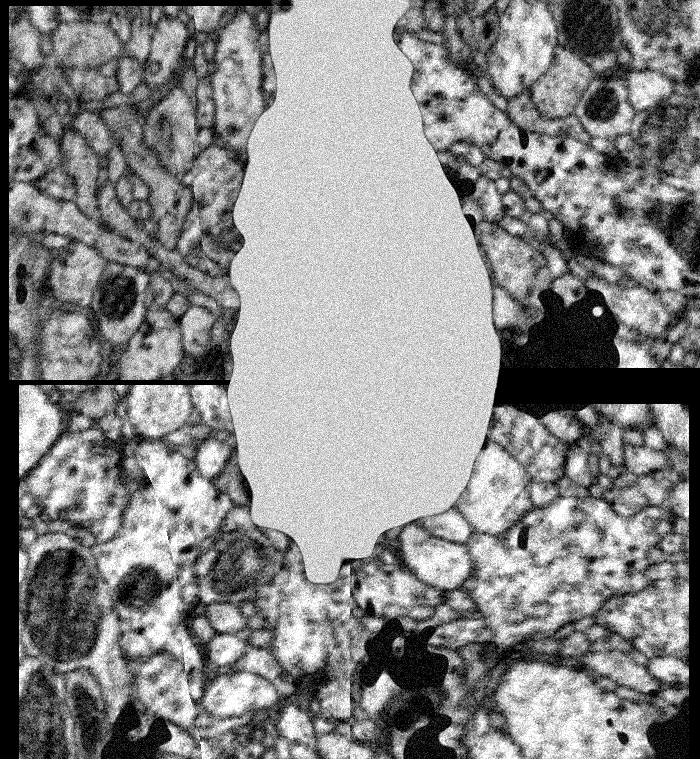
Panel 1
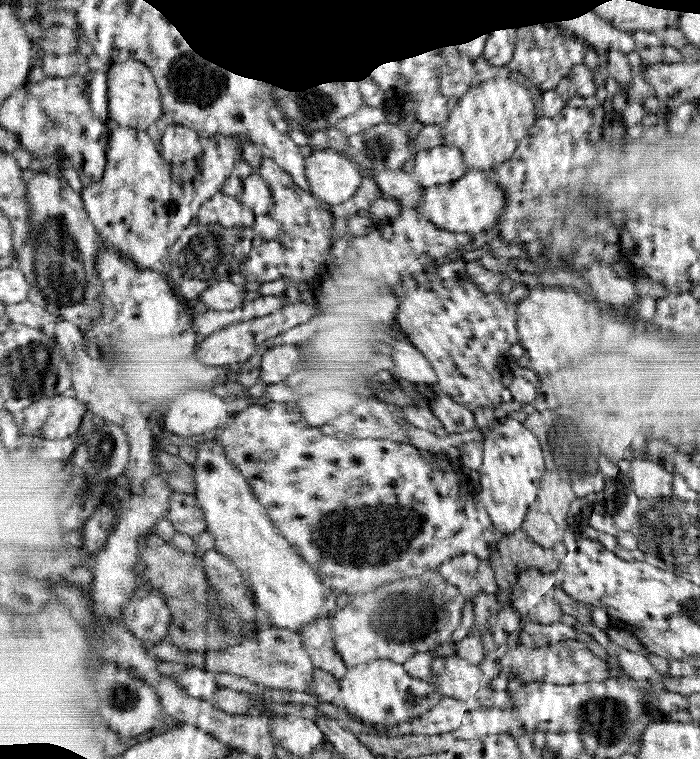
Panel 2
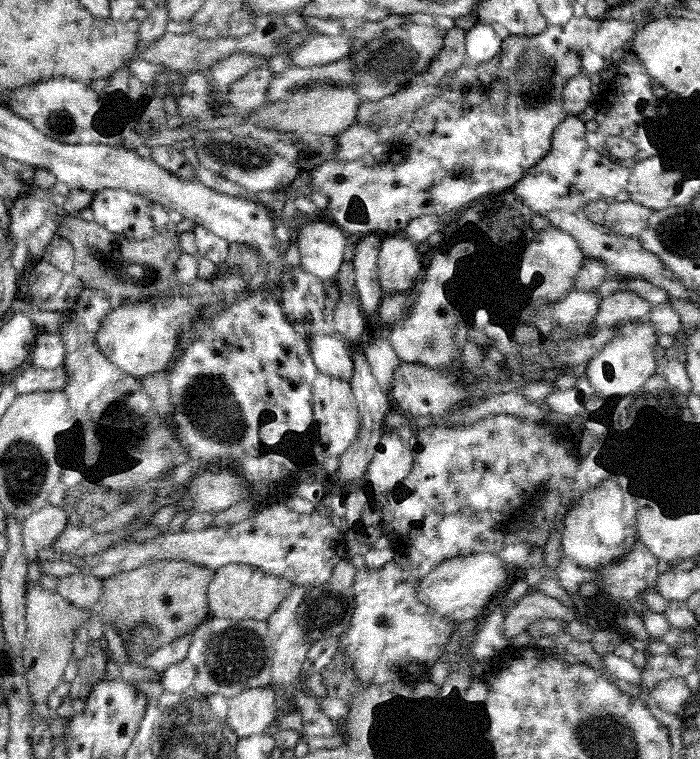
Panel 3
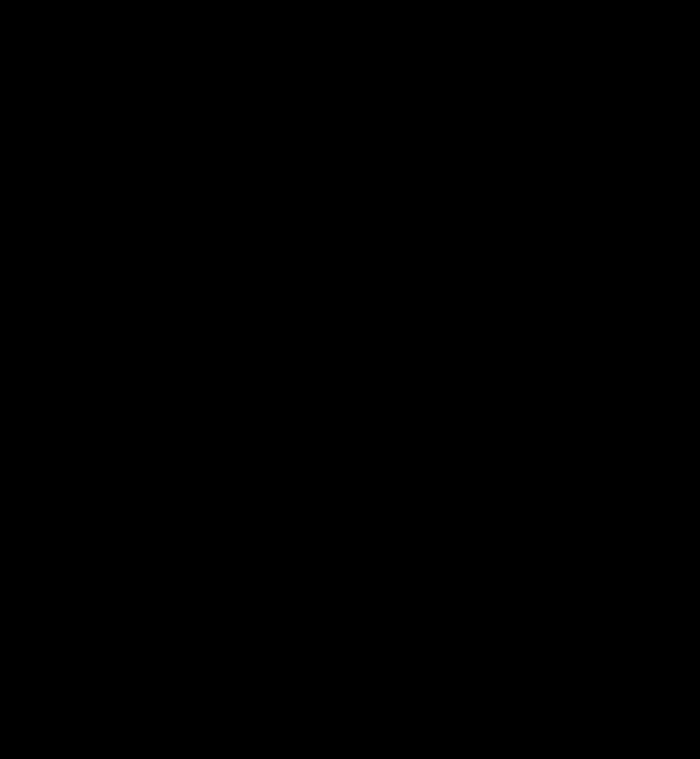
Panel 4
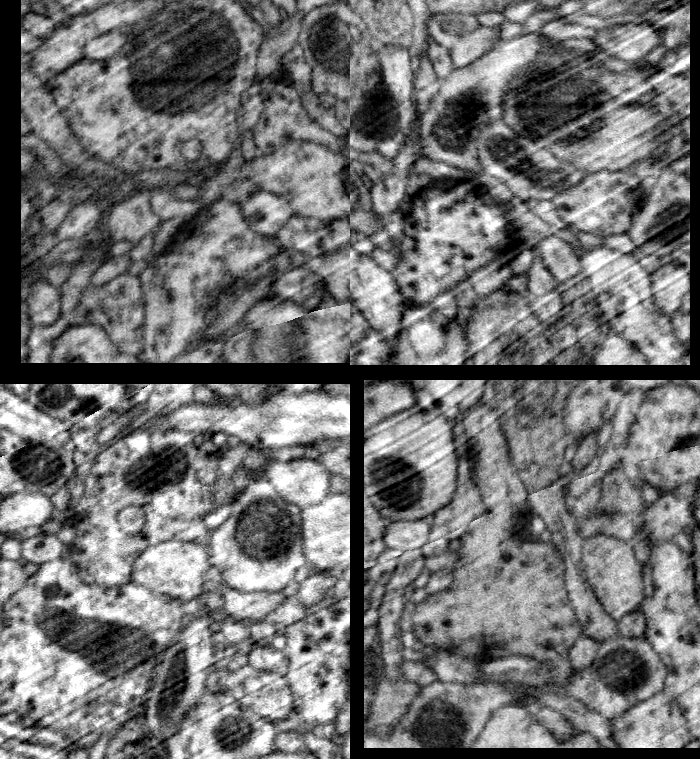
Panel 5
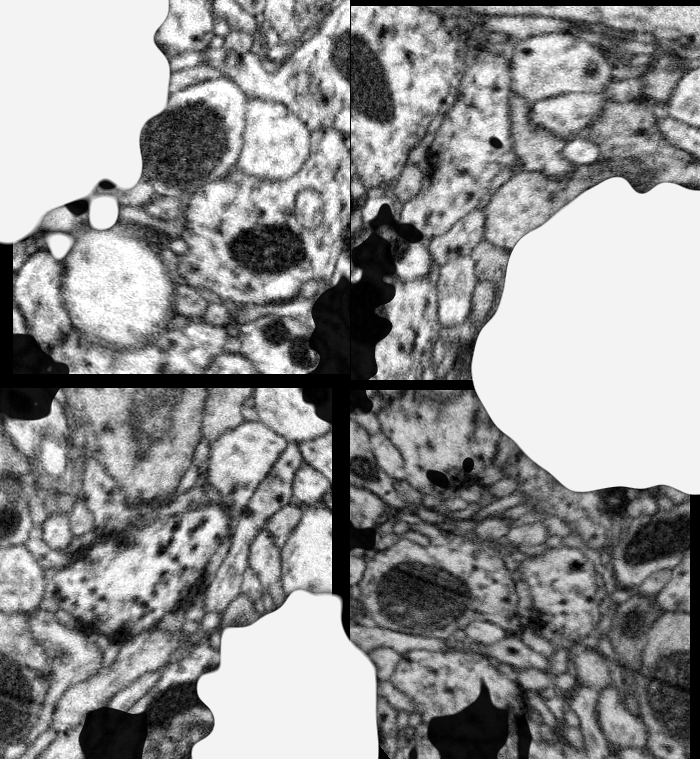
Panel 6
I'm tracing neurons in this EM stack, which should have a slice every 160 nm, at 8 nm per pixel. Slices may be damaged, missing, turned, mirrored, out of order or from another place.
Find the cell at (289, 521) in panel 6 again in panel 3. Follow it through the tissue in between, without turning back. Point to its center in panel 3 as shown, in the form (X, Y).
(48, 353)

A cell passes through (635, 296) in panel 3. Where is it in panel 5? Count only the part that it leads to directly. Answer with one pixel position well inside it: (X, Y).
(303, 286)

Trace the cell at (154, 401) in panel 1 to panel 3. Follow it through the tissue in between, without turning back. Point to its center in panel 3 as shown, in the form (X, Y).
(664, 182)

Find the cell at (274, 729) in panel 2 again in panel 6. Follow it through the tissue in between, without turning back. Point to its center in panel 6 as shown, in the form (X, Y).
(309, 481)

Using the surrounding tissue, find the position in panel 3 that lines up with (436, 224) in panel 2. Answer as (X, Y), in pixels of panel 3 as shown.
(570, 475)

